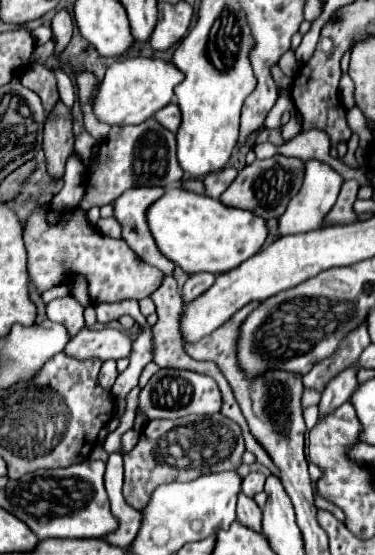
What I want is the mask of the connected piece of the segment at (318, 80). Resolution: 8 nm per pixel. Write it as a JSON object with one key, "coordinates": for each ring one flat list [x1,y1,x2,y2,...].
{"coordinates":[[327,22,321,30,321,38,319,44,315,48,315,54,311,56,311,60,307,62,307,66,303,66,293,82,293,102,297,106,297,110,303,116,303,126,301,130,323,130,329,140,331,146,335,148,339,142,347,142,351,136,351,130,345,122,345,108,339,100,339,78,341,78,341,56,347,52,349,42,355,38,355,28,349,26,349,22,339,22,339,24,331,24]]}

